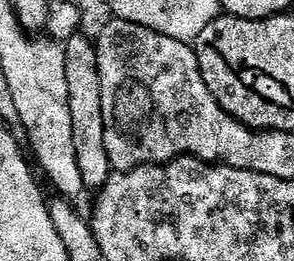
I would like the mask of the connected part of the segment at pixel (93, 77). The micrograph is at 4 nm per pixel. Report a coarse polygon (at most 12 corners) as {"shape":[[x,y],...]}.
{"shape":[[95,43],[64,44],[74,148],[85,189],[113,174]]}

